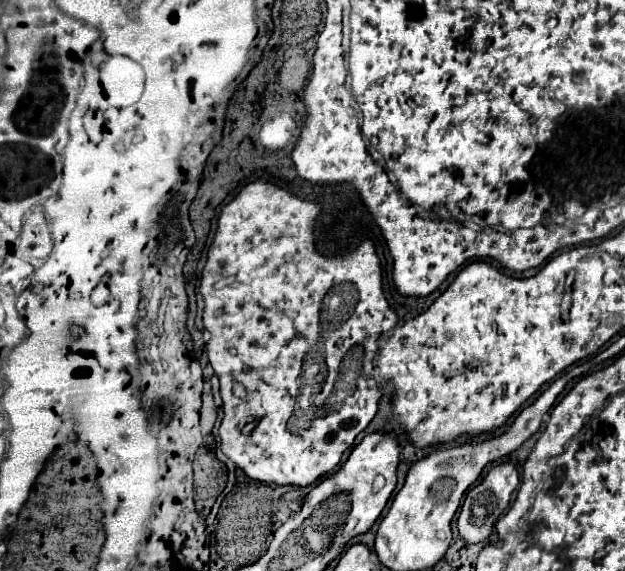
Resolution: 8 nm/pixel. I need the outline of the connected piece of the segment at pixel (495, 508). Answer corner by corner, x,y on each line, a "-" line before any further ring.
502,463
502,465
494,465
488,471
488,475
484,477
484,481
470,489
470,493
466,495
466,501
464,501
462,509
460,509
460,519
456,521
460,537
462,537
462,541
466,545
486,541
492,535
494,523
506,511
506,507
510,503
510,497
512,497
512,491
518,487
518,483
520,483
520,479
518,479
516,467
510,465
510,463

